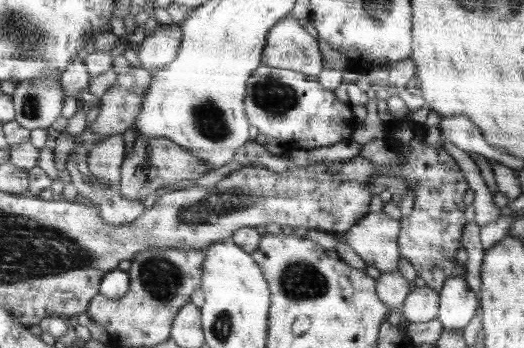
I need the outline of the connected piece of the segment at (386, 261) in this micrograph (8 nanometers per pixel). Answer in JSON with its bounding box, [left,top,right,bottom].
[342,212,400,272]

